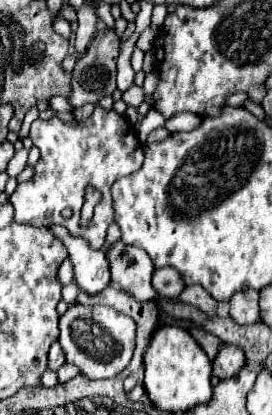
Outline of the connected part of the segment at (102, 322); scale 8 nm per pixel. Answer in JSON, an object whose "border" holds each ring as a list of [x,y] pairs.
{"border":[[[73,303],[59,319],[59,339],[65,363],[79,367],[79,373],[89,379],[117,377],[131,361],[135,347],[135,323],[131,317],[117,313],[111,307],[85,307]]]}

